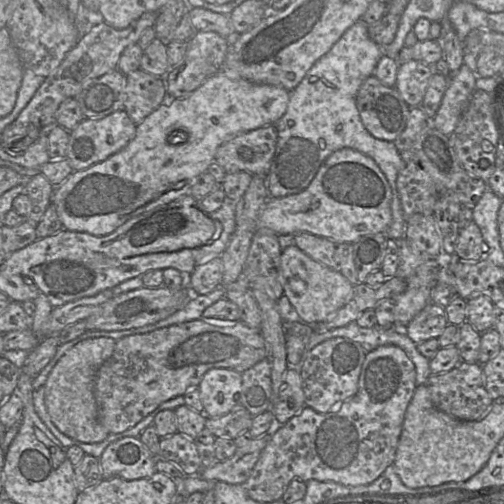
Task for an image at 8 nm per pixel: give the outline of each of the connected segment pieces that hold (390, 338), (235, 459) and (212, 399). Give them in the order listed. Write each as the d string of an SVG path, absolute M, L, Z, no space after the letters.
M355 321L346 326L324 331L324 341L337 337L344 337L358 342L366 352L370 352L382 345L395 345L402 348L415 365L417 386L426 383L426 361L420 356L415 343L403 329L381 327L379 325L366 328L359 326Z
M268 437L255 438L245 447L237 448L234 455L228 460L216 461L211 466L203 467L198 475L211 482L244 484L265 448Z
M225 368L208 370L197 388L207 418L219 418L240 404L242 374Z

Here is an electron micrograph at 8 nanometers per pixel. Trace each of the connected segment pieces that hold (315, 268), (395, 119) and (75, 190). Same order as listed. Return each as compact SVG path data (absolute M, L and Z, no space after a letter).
M295 244L281 253L283 294L297 311L301 321L316 324L339 310L352 296L354 285L340 272L312 259Z
M374 75L360 86L356 106L366 130L388 142L394 142L403 132L411 109L395 87L383 85Z
M221 69L188 96L167 99L137 124L134 138L124 148L87 169L73 171L64 182L55 186L51 204L55 206L63 228L105 236L135 216L189 195L195 179L207 172L217 149L225 141L240 133L274 125L286 112L289 98L290 91L282 87L230 78Z

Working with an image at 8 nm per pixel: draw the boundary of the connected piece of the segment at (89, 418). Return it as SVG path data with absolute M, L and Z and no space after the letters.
M108 337L83 340L68 350L48 375L44 385L47 411L54 425L74 440L99 443L109 436L98 419L94 381L99 368L111 357L115 344L116 340Z

